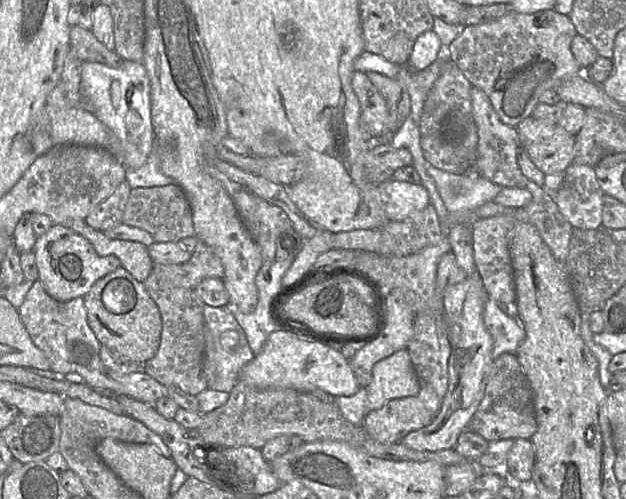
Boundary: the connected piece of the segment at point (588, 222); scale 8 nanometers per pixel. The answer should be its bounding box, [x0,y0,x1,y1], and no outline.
[553,163,603,229]

